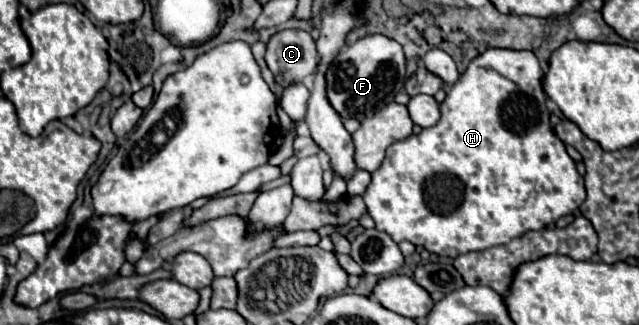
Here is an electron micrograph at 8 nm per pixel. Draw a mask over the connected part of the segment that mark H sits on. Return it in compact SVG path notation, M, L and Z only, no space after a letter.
M488 48L484 54L474 58L468 64L466 72L460 76L460 80L456 84L452 84L446 100L440 104L440 112L442 112L440 122L432 128L424 128L420 134L412 134L410 138L394 142L392 146L388 146L382 166L376 172L372 172L372 182L366 188L362 198L364 198L364 204L368 208L368 214L376 222L376 230L386 232L394 242L408 240L416 246L424 246L428 252L434 252L438 256L456 258L460 254L480 252L480 250L492 248L492 246L508 244L512 238L518 238L528 230L542 230L546 224L558 220L560 216L572 214L574 210L578 210L586 198L584 180L576 170L574 160L568 156L566 146L550 128L550 112L546 108L546 92L542 88L542 76L544 76L544 72L540 68L538 58L528 50Z

